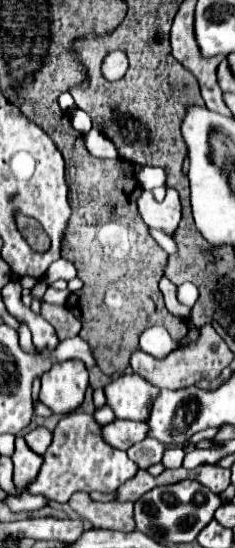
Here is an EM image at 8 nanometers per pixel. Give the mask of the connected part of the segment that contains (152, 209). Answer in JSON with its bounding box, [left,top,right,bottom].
[137,187,181,235]

